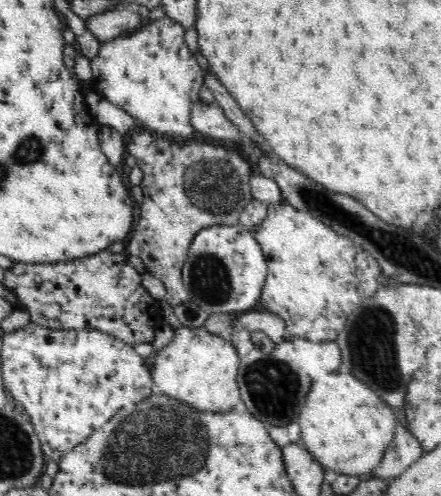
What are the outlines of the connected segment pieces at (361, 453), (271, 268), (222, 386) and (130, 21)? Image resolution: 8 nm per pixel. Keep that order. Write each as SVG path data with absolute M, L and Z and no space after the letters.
M342 372L328 373L328 376L320 380L314 378L307 396L306 404L300 410L298 424L301 428L303 445L308 452L324 467L324 470L335 470L337 474L348 476L368 476L372 473L376 465L380 464L388 444L394 438L398 411L390 408L384 400L380 400L380 396L370 386L364 384L364 381Z
M288 202L269 203L267 211L266 218L249 230L266 257L268 272L258 301L266 310L284 319L289 333L316 342L336 341L348 316L362 304L362 300L374 296L381 288L378 278L383 274L382 267L366 249L356 246L346 236L338 236L338 232L320 219Z
M183 326L174 329L173 341L163 349L156 350L151 370L155 390L196 408L198 412L230 412L241 399L237 383L239 356L234 345L228 337L212 334L204 326L197 328Z
M126 5L90 15L85 21L87 30L101 42L125 36L140 27L140 15L137 10Z

